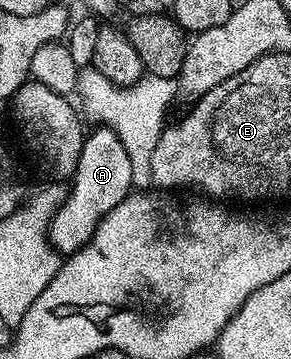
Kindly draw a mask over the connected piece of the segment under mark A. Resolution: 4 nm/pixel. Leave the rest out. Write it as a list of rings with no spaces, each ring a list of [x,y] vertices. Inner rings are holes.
[[[97,127],[86,136],[85,143],[73,172],[67,199],[55,212],[48,231],[51,246],[61,255],[75,254],[91,242],[102,220],[126,199],[134,186],[134,167],[127,147],[114,128]]]

